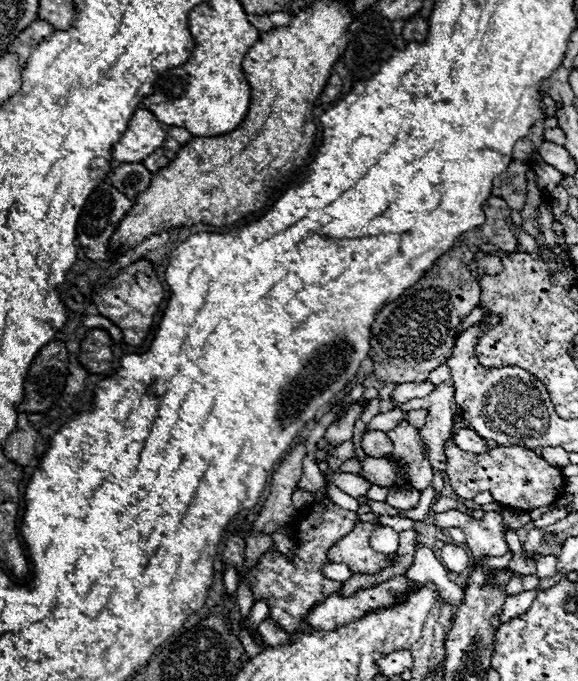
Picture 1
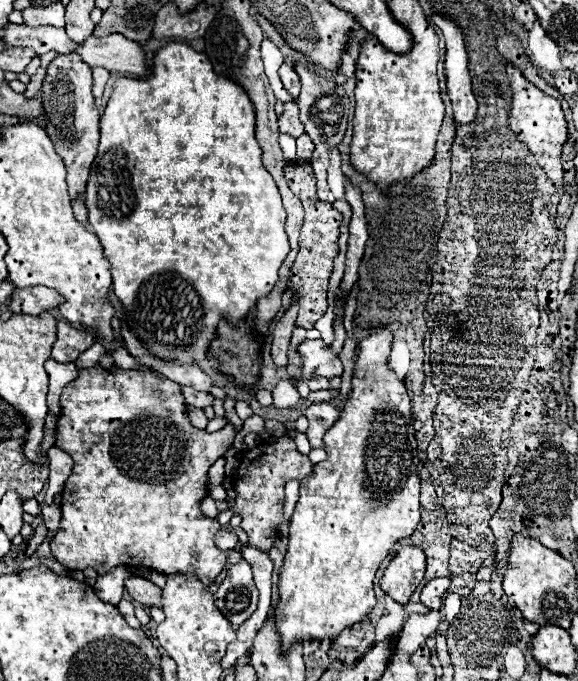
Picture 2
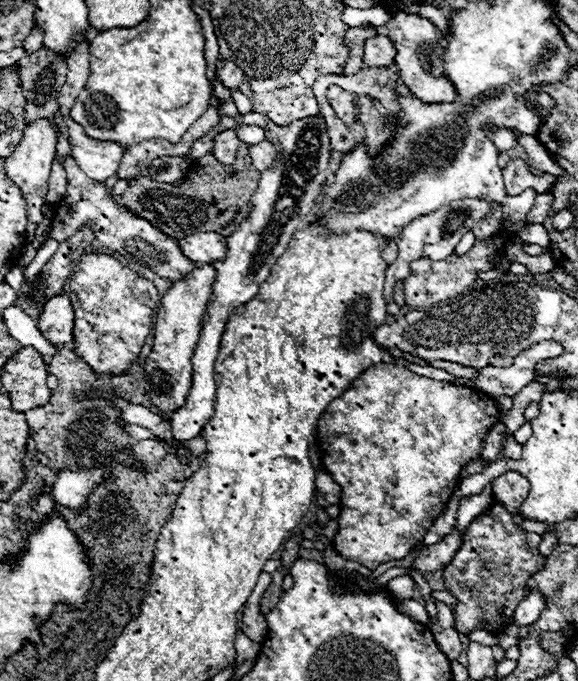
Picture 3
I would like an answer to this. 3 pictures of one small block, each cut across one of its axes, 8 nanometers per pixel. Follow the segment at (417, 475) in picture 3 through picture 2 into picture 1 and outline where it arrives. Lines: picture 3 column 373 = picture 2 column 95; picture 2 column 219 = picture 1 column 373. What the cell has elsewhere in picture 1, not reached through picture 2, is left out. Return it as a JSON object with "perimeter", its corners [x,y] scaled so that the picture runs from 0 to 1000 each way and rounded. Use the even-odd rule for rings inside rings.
{"perimeter":[[[637,631],[626,640],[626,661],[640,673],[678,673],[682,652],[675,643],[657,631]],[[623,767],[612,772],[602,787],[588,790],[571,808],[567,808],[567,822],[574,825],[592,825],[606,834],[609,843],[654,843],[668,831],[675,831],[675,819],[682,814],[657,814],[640,802],[640,784],[647,775],[657,769],[644,767]]]}

